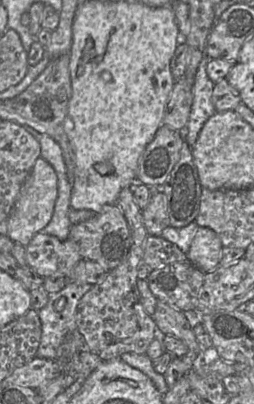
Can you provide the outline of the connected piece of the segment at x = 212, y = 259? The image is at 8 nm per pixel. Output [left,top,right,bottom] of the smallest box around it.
[187,227,223,273]

